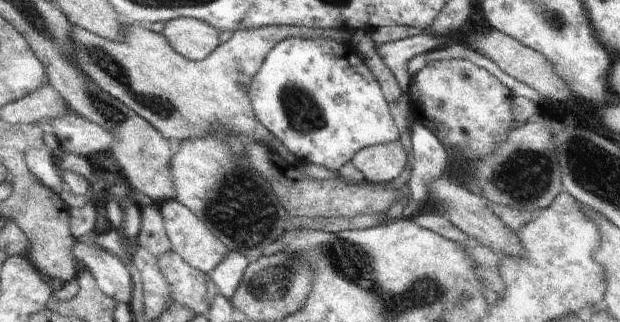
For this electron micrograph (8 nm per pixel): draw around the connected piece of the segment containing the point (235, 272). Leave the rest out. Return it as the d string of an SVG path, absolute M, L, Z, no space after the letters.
M231 251L221 265L208 273L220 290L219 294L229 302L238 289L248 263L240 252Z

